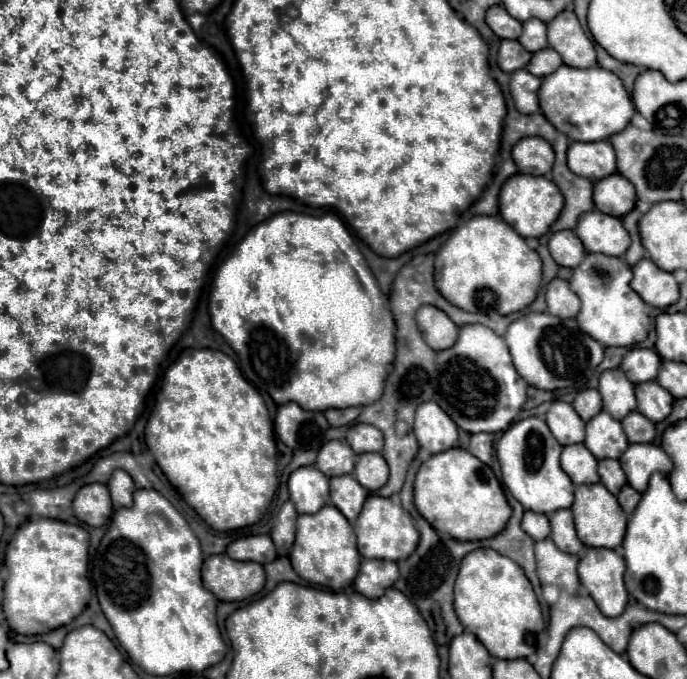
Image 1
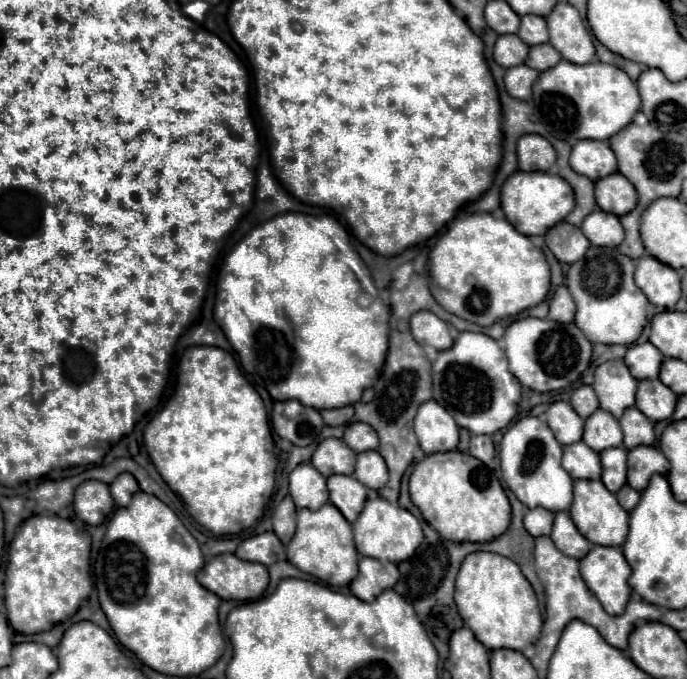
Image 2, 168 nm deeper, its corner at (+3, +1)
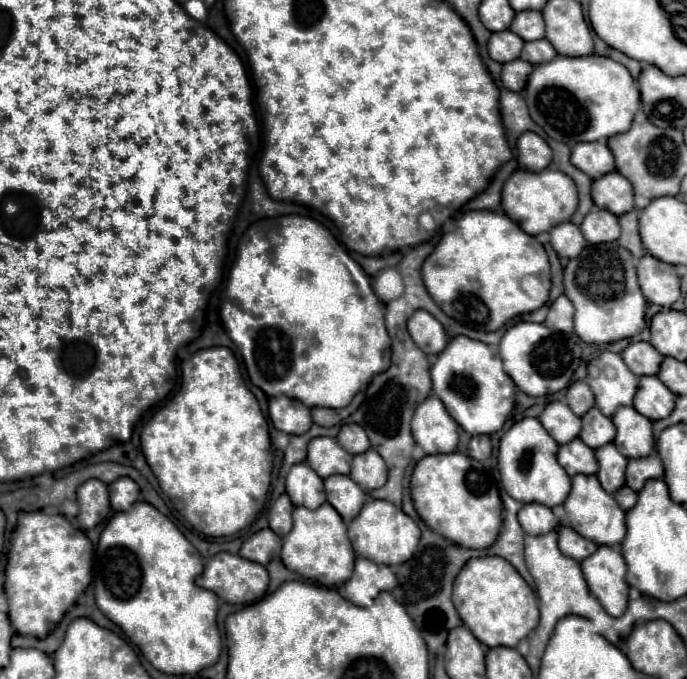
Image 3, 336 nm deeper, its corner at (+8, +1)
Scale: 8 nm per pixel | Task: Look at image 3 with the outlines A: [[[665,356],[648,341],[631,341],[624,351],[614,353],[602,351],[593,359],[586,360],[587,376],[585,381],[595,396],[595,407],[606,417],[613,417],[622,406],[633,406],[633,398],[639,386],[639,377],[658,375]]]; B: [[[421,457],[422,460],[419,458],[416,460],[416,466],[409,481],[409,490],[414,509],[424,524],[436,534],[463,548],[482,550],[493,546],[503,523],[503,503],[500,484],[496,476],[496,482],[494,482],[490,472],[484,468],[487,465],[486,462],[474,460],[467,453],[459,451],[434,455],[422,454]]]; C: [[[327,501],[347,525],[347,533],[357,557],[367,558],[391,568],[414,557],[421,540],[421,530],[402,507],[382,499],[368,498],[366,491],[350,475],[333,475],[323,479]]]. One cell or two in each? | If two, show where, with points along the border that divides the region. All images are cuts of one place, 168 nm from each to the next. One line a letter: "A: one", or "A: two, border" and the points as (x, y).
A: two, border (621, 353), (620, 355), (625, 365), (639, 376)
B: one
C: two, border (368, 498), (358, 512), (347, 525)

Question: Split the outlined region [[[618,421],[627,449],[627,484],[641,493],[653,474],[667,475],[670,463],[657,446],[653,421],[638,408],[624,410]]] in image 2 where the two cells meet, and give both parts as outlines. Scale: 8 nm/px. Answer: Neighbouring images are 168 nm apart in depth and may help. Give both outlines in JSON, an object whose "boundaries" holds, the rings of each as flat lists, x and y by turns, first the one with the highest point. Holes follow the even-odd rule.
{"boundaries":[[[638,408,624,410,622,418,618,421,623,431,623,445,626,449,657,444,653,421,649,420]],[[654,444,627,449,627,484,639,493,647,488,653,474,667,475,670,463,663,451]]]}

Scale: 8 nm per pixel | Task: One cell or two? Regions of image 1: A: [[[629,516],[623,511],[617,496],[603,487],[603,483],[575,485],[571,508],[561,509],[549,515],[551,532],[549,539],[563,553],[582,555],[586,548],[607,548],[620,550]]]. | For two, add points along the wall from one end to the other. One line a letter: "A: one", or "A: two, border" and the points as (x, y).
A: two, border (571, 508), (577, 537), (586, 547)

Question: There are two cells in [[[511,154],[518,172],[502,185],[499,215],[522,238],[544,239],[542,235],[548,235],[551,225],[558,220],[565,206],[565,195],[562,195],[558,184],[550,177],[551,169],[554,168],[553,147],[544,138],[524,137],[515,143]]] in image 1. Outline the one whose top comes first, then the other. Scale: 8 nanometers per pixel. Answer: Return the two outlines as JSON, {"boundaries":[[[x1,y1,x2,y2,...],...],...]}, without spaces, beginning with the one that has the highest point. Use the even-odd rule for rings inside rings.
{"boundaries":[[[538,136,519,139,511,151,518,172,535,176,550,176,554,168,554,152,550,143]],[[516,172,504,182,499,194,499,215,513,227,522,238,544,239,551,225,558,220,565,206,565,195,562,195,558,184,550,176,535,176]]]}

